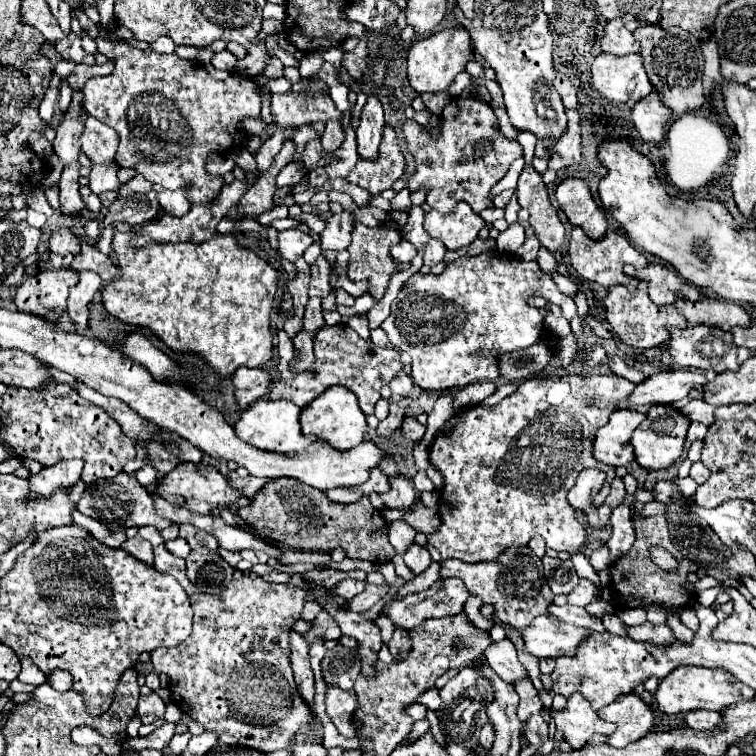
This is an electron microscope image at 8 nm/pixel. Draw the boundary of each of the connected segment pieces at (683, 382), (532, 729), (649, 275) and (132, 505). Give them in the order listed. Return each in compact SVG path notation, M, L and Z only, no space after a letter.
M670 370L656 372L646 382L638 384L630 398L618 408L630 406L652 406L652 404L670 404L686 398L692 390L708 384L708 376L694 370Z
M540 714L530 716L528 724L524 726L524 732L526 732L526 738L530 740L530 744L534 744L534 746L542 746L550 738L548 722Z
M648 264L644 270L632 270L632 276L638 280L646 280L650 284L650 300L664 306L672 304L678 298L698 300L700 292L696 286L680 278L680 274L666 264Z
M122 472L114 478L108 478L108 480L100 478L98 482L92 482L84 490L84 494L78 502L78 510L90 518L96 518L100 524L104 524L108 530L114 530L114 532L122 530L122 528L130 528L130 526L144 526L144 524L152 524L158 530L172 526L170 520L156 516L148 490L134 476L130 476L126 472Z

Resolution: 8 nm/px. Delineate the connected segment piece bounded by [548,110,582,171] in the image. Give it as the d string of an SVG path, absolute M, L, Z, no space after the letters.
M566 110L568 116L568 132L555 146L556 154L548 162L548 168L558 171L576 165L581 160L580 118L576 110Z

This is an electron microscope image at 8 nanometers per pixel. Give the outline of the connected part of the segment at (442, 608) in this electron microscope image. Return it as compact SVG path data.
M458 578L436 580L428 590L408 594L402 600L390 602L384 614L404 630L418 626L426 618L444 618L464 612L464 604L470 598L470 590Z

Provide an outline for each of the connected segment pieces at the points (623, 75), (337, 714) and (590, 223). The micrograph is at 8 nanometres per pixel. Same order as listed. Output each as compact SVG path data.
M598 54L592 62L592 84L614 102L638 102L654 90L640 54Z
M328 686L326 690L326 712L338 732L346 738L356 738L362 730L360 720L356 718L358 696L354 690L342 690L338 686Z
M566 178L556 188L556 200L572 226L580 226L590 238L602 238L608 230L606 214L594 202L590 188L580 178Z

